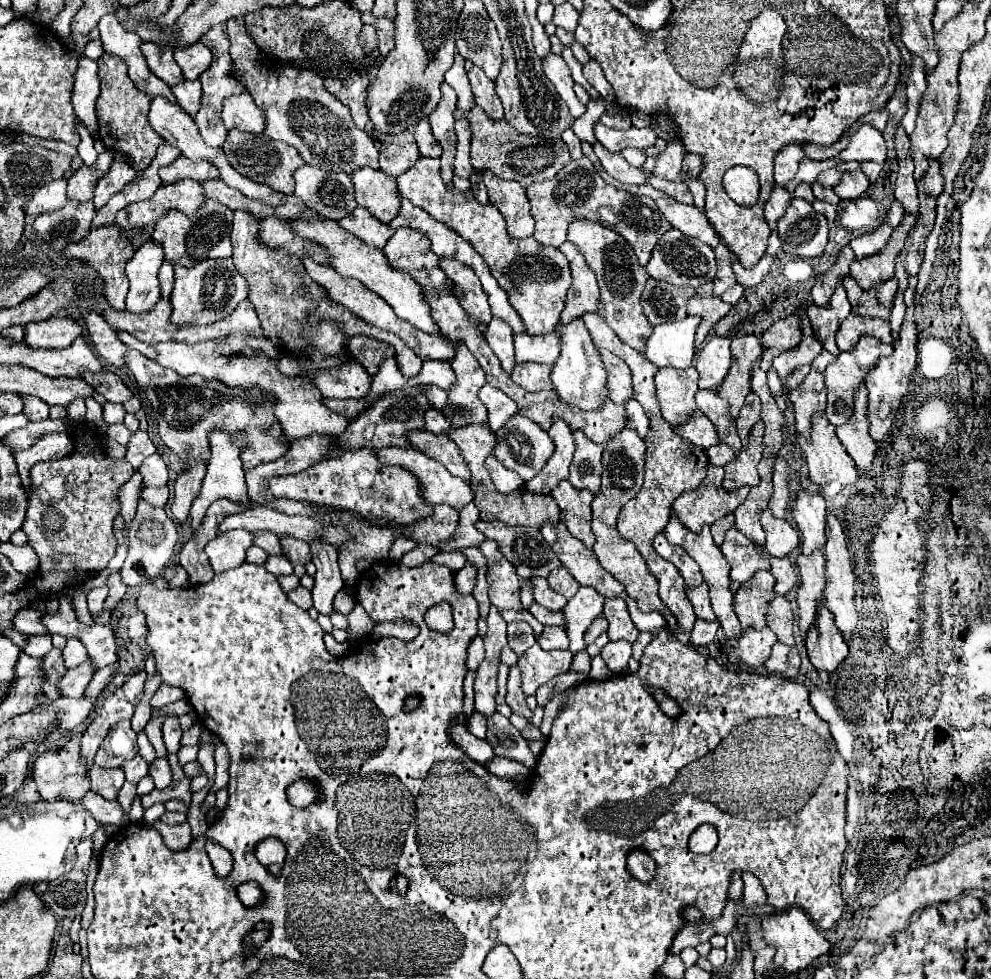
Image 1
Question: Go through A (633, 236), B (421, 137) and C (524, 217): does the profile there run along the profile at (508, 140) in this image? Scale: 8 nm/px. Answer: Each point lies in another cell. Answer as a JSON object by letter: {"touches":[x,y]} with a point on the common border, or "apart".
{"A":{"touches":[550,177]},"B":"apart","C":{"touches":[503,178]}}

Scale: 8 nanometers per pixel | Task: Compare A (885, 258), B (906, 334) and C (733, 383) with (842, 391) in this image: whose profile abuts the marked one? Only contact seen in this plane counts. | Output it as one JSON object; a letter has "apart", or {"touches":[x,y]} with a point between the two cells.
{"A":"apart","B":{"touches":[877,360]},"C":"apart"}

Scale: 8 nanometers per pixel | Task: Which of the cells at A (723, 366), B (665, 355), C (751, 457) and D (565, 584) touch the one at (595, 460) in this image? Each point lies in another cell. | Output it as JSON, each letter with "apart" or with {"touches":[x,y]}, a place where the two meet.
{"A":"apart","B":"apart","C":"apart","D":"apart"}

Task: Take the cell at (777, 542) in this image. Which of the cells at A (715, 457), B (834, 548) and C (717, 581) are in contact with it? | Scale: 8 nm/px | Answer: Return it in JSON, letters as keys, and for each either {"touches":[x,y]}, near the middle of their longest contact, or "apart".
{"A":"apart","B":"apart","C":"apart"}

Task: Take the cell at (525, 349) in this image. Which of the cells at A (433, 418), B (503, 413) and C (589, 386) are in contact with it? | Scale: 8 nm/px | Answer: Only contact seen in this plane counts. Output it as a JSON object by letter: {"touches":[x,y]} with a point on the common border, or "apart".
{"A":"apart","B":"apart","C":{"touches":[560,346]}}

